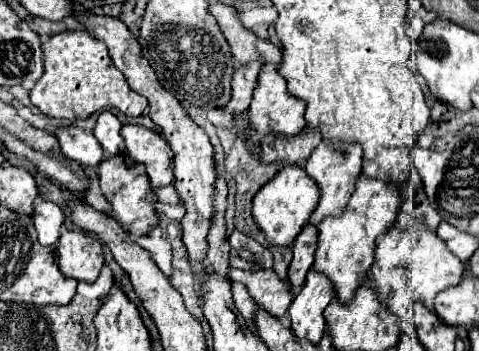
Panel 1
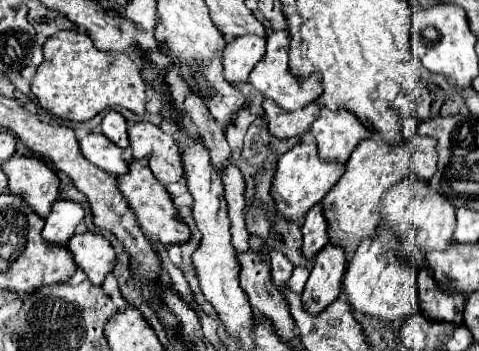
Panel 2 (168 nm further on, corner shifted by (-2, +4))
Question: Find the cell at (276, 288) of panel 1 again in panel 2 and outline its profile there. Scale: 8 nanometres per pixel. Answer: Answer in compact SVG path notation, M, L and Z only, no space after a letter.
M294 268L294 270L292 270L292 276L288 278L288 282L286 282L284 288L288 288L290 292L300 294L302 288L304 288L304 284L306 284L306 280L308 280L308 274L310 274L310 272L308 272L306 268Z

